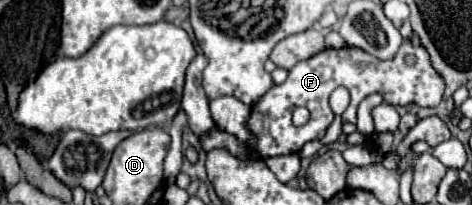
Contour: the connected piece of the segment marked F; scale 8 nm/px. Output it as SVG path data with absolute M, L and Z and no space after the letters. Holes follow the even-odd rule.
M408 42L402 44L400 52L394 60L376 60L368 56L360 48L340 48L340 50L322 50L320 54L298 62L290 72L284 84L272 86L260 100L252 106L250 118L246 122L248 132L256 138L256 144L250 146L248 142L238 142L234 134L228 134L214 126L206 134L200 136L200 146L204 152L210 152L214 148L224 148L232 156L240 160L264 160L270 156L284 156L284 154L296 154L302 150L302 146L310 140L322 140L326 128L332 124L332 110L328 106L328 96L334 88L346 86L350 90L350 106L342 114L342 122L356 122L356 108L360 100L370 96L372 92L382 92L384 102L392 106L406 106L406 104L420 104L420 106L438 106L444 94L444 80L436 76L428 54L424 48L412 46ZM406 58L412 58L412 64L406 62ZM294 106L306 106L310 110L308 124L296 128L292 124L292 110Z

